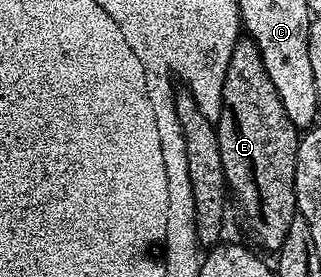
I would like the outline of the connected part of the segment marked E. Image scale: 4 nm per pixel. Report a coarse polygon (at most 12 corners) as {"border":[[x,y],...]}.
{"border":[[237,39],[216,136],[224,181],[272,253],[296,210],[298,129]]}

